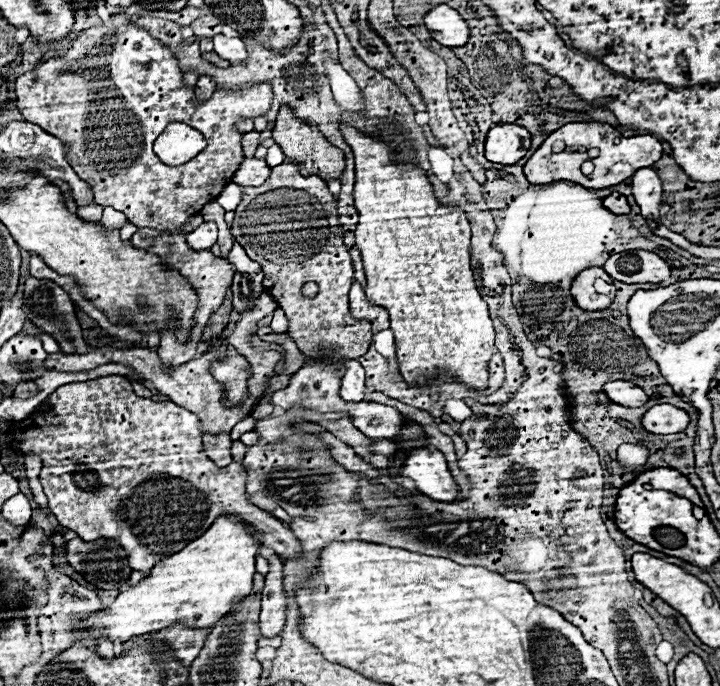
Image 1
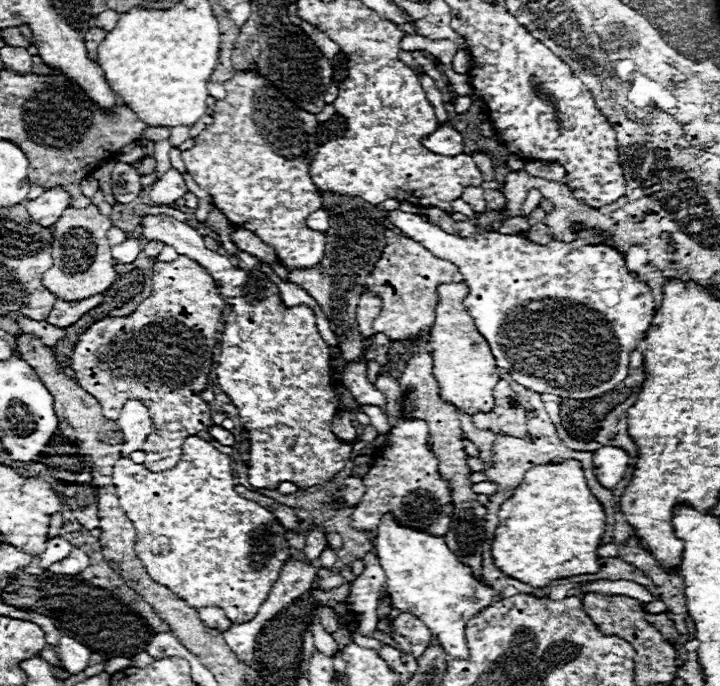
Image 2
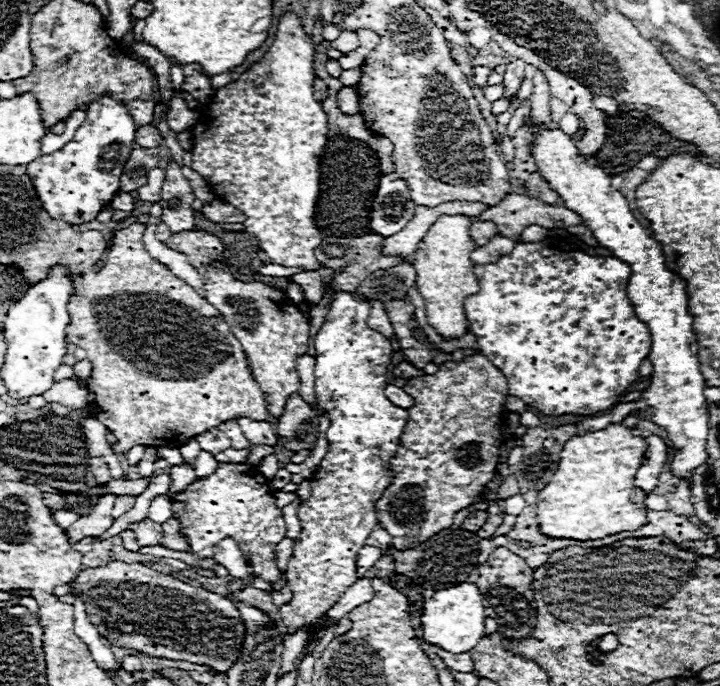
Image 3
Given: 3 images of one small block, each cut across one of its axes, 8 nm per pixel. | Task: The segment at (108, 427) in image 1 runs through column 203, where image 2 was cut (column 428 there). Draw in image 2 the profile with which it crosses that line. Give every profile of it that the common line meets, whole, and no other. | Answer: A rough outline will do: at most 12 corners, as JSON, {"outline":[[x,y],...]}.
{"outline":[[400,418],[352,528],[376,536],[384,514],[444,536],[452,490],[428,424]]}

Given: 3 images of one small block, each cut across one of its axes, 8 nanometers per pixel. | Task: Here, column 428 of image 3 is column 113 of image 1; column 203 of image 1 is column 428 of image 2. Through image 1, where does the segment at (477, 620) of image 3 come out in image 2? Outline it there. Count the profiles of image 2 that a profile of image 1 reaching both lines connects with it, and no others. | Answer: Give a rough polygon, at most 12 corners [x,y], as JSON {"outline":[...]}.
{"outline":[[382,518],[386,592],[452,658],[496,600],[444,538]]}

